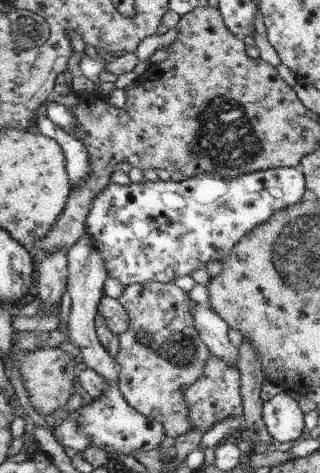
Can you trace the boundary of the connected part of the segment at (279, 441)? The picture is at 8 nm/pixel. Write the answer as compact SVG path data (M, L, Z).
M283 390L274 392L270 400L262 403L261 414L266 431L279 447L299 438L303 432L303 418L297 401Z

